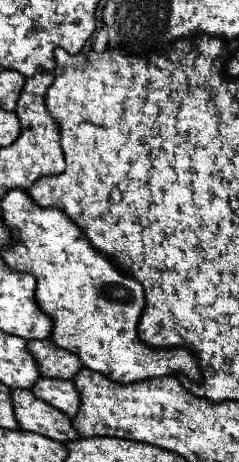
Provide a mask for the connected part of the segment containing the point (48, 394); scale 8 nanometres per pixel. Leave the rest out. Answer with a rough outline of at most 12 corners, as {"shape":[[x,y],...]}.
{"shape":[[38,378],[36,398],[74,416],[80,396],[72,380]]}

